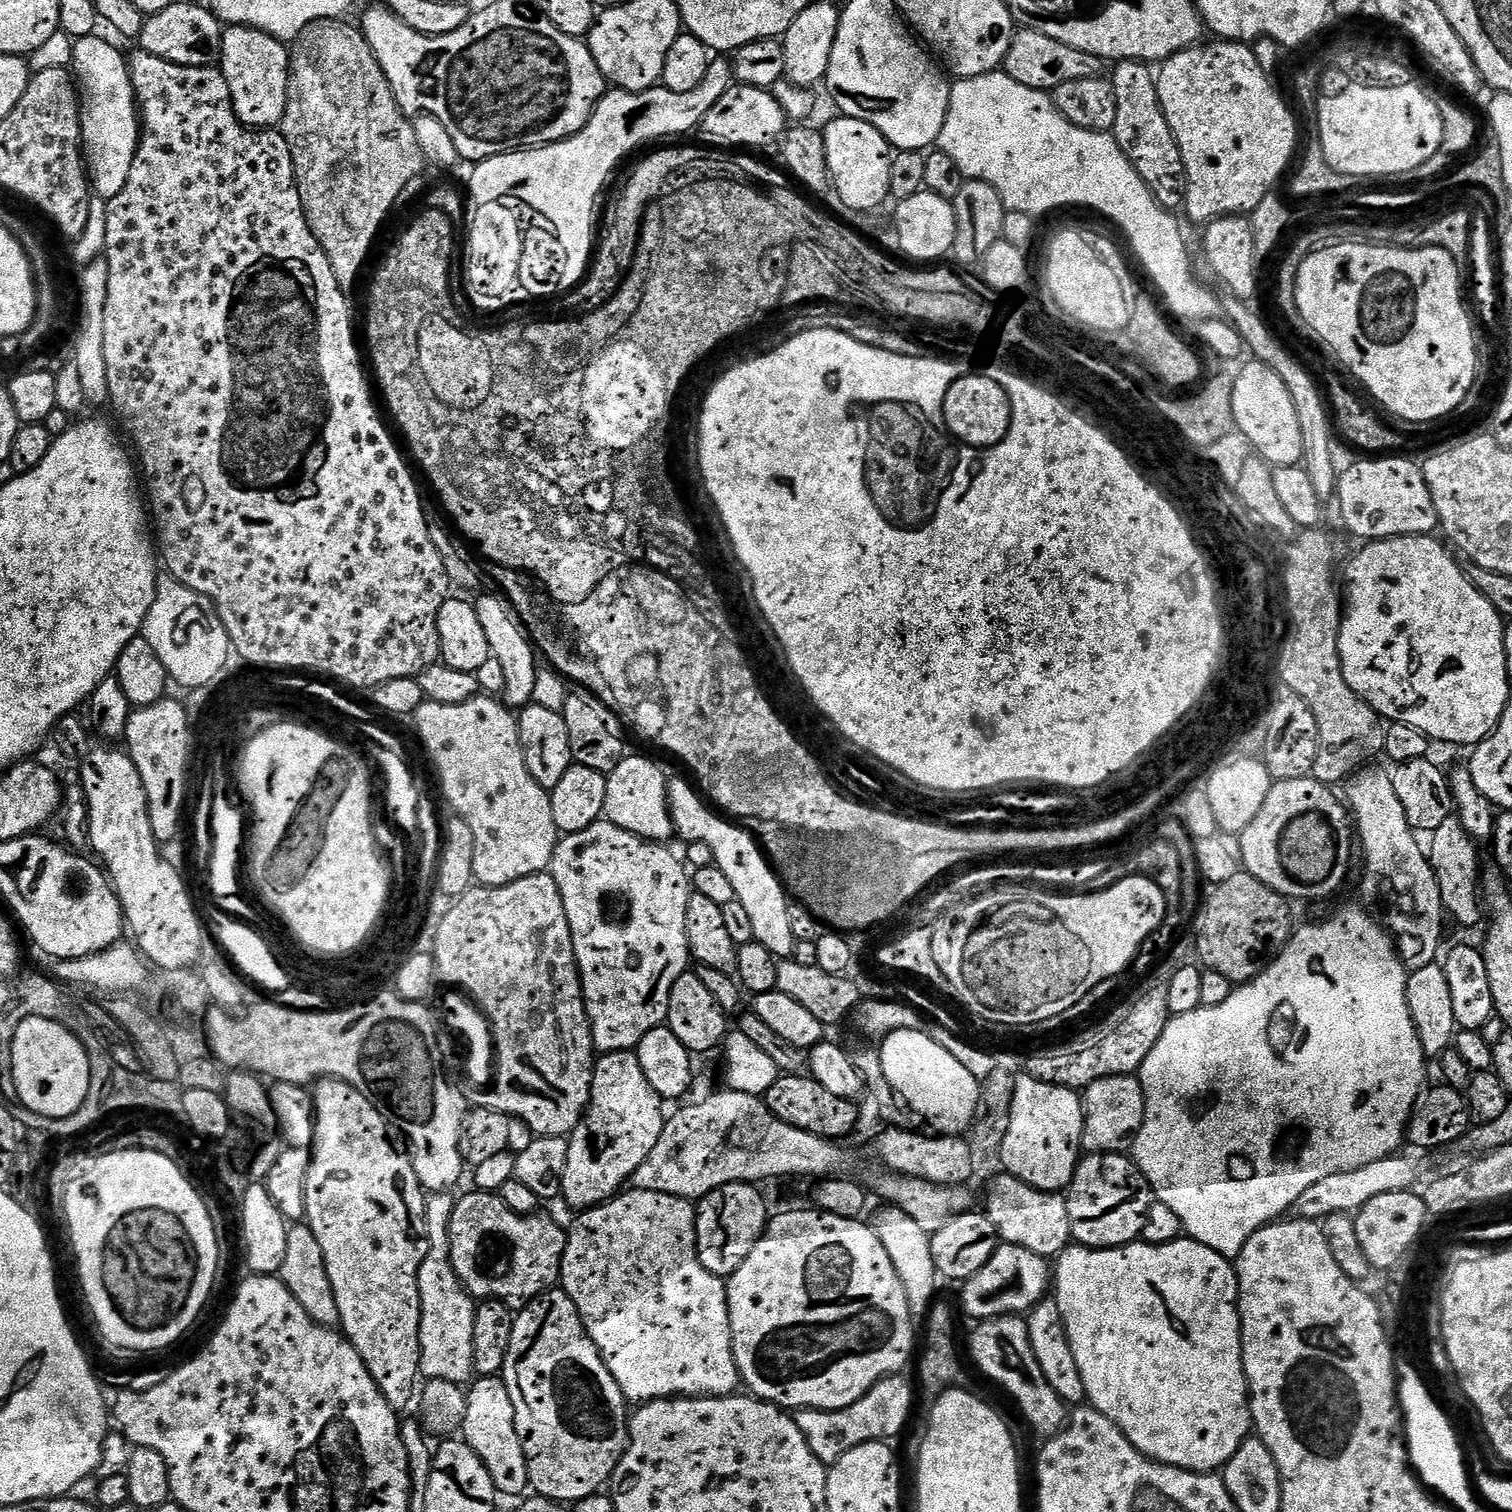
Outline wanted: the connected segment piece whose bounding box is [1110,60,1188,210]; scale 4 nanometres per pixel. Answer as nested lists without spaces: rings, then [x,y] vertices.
[[[1121,60],[1110,73],[1114,86],[1114,98],[1118,102],[1118,118],[1114,118],[1111,135],[1116,137],[1122,154],[1132,161],[1138,178],[1146,182],[1148,189],[1163,208],[1180,210],[1184,207],[1188,175],[1178,150],[1178,142],[1166,122],[1166,114],[1160,105],[1156,76],[1147,63],[1142,60]]]

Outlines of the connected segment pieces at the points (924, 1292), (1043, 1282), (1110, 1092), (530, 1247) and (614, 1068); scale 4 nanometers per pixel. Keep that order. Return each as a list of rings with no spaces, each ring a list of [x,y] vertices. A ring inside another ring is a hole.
[[[884,1206],[881,1209],[881,1212],[873,1214],[870,1227],[874,1230],[874,1234],[878,1234],[878,1242],[882,1242],[886,1254],[890,1254],[890,1260],[894,1262],[894,1270],[906,1290],[906,1298],[913,1317],[927,1317],[929,1308],[937,1299],[936,1280],[938,1281],[931,1235],[922,1230],[922,1226],[918,1226],[918,1222],[910,1218],[910,1214],[891,1206]]]
[[[1001,1243],[996,1252],[978,1270],[978,1274],[963,1281],[964,1312],[972,1322],[993,1320],[999,1316],[1015,1316],[1031,1312],[1035,1304],[1050,1292],[1050,1264],[1045,1257],[1022,1246]]]
[[[1136,1074],[1098,1078],[1089,1088],[1083,1089],[1082,1103],[1084,1129],[1080,1135],[1080,1147],[1088,1154],[1123,1153],[1124,1143],[1127,1140],[1129,1143],[1139,1132],[1146,1114],[1144,1087]]]
[[[471,1191],[455,1201],[448,1227],[448,1259],[464,1291],[477,1301],[500,1301],[511,1310],[519,1310],[544,1292],[555,1289],[560,1284],[560,1267],[568,1241],[565,1225],[541,1214],[518,1214],[491,1192]]]
[[[635,1051],[603,1053],[595,1061],[592,1070],[588,1108],[578,1126],[567,1137],[566,1170],[562,1174],[560,1187],[562,1200],[576,1208],[575,1210],[587,1210],[606,1204],[617,1195],[631,1181],[638,1166],[642,1166],[642,1162],[650,1156],[650,1150],[658,1146],[658,1138],[662,1134],[666,1119],[664,1107],[665,1101],[656,1093],[654,1086],[650,1086],[646,1070],[642,1070],[642,1062],[638,1062]]]

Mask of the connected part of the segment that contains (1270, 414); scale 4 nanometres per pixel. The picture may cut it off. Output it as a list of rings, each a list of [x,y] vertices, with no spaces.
[[[1255,358],[1249,359],[1244,369],[1236,372],[1234,382],[1235,431],[1241,432],[1252,443],[1257,457],[1269,466],[1281,468],[1300,464],[1304,458],[1302,429],[1298,427],[1298,413],[1294,410],[1294,398],[1276,371]]]

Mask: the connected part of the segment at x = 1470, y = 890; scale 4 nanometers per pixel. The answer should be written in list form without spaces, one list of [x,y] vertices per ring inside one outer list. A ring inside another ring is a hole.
[[[1452,814],[1438,826],[1438,830],[1430,834],[1429,840],[1430,846],[1426,848],[1426,857],[1439,882],[1443,909],[1449,915],[1451,913],[1458,923],[1464,926],[1474,925],[1478,916],[1481,917],[1482,914],[1478,905],[1480,865],[1478,866],[1475,841],[1466,834],[1460,820]]]

